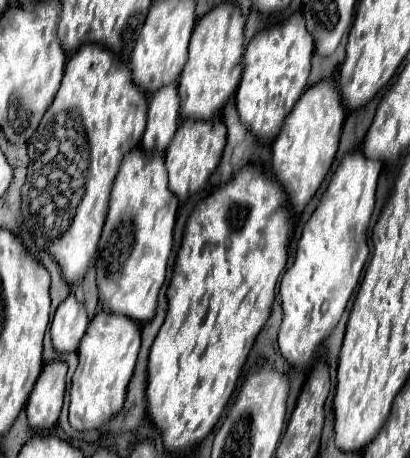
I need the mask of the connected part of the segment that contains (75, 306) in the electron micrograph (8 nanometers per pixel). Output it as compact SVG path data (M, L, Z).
M70 293L68 299L58 305L54 319L50 323L50 335L52 335L54 349L60 353L76 351L88 323L90 319L86 315L84 303L78 303L76 297Z

